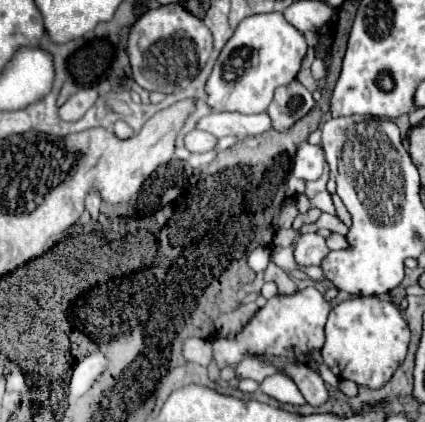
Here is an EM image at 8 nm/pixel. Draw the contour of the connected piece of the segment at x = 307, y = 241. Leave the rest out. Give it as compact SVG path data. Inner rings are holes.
M318 232L302 234L294 246L294 260L300 266L320 266L328 256L330 248L326 246L326 238Z

